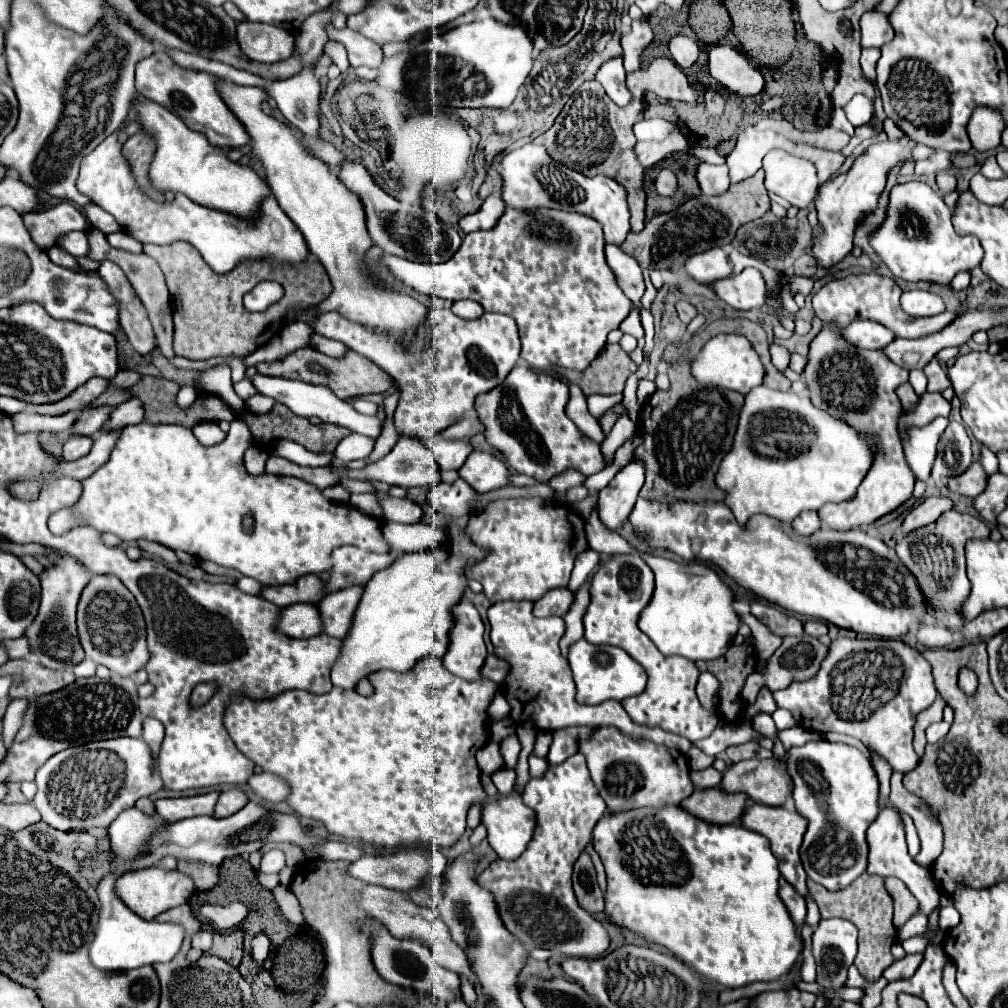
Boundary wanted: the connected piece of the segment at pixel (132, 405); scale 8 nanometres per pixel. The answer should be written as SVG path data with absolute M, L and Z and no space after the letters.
M129 398L127 402L119 404L111 418L109 418L109 428L115 430L115 428L123 428L123 426L129 426L129 424L139 424L145 416L145 410L143 410L143 404L139 398Z

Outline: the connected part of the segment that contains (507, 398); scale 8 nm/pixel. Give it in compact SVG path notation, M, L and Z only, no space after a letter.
M519 362L499 388L479 396L475 410L485 424L489 444L505 454L515 472L533 476L539 482L547 482L567 468L577 468L585 476L597 474L605 468L599 444L587 438L575 422L567 418L567 400L569 386L565 382Z

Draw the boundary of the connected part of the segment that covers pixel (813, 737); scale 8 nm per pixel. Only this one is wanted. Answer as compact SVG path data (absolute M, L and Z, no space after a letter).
M794 726L791 729L778 731L778 738L782 742L785 750L789 750L794 746L802 746L810 741L818 741L824 736L819 732L805 730L801 726Z

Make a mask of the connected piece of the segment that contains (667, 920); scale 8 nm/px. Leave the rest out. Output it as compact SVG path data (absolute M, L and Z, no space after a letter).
M667 804L661 808L633 808L625 812L609 812L605 814L593 828L593 848L599 854L605 872L607 872L607 894L605 894L605 910L613 924L625 926L637 934L641 934L647 942L655 942L657 946L667 948L671 954L683 958L683 962L691 964L697 974L725 986L725 988L741 988L753 982L773 982L783 976L787 976L801 958L803 940L799 936L799 930L795 928L787 908L783 906L783 900L779 898L779 870L777 870L777 858L773 856L769 848L769 840L765 836L747 830L741 824L711 824L705 820L699 820L697 816L689 814L679 804Z

